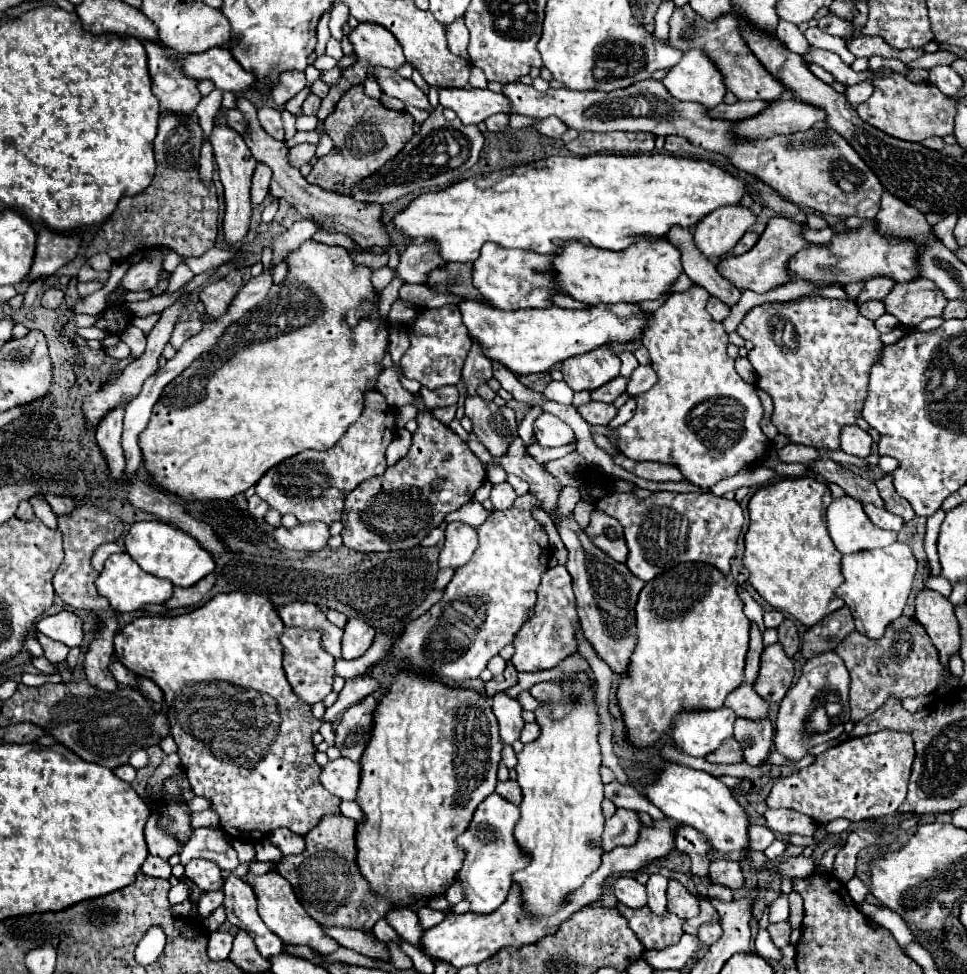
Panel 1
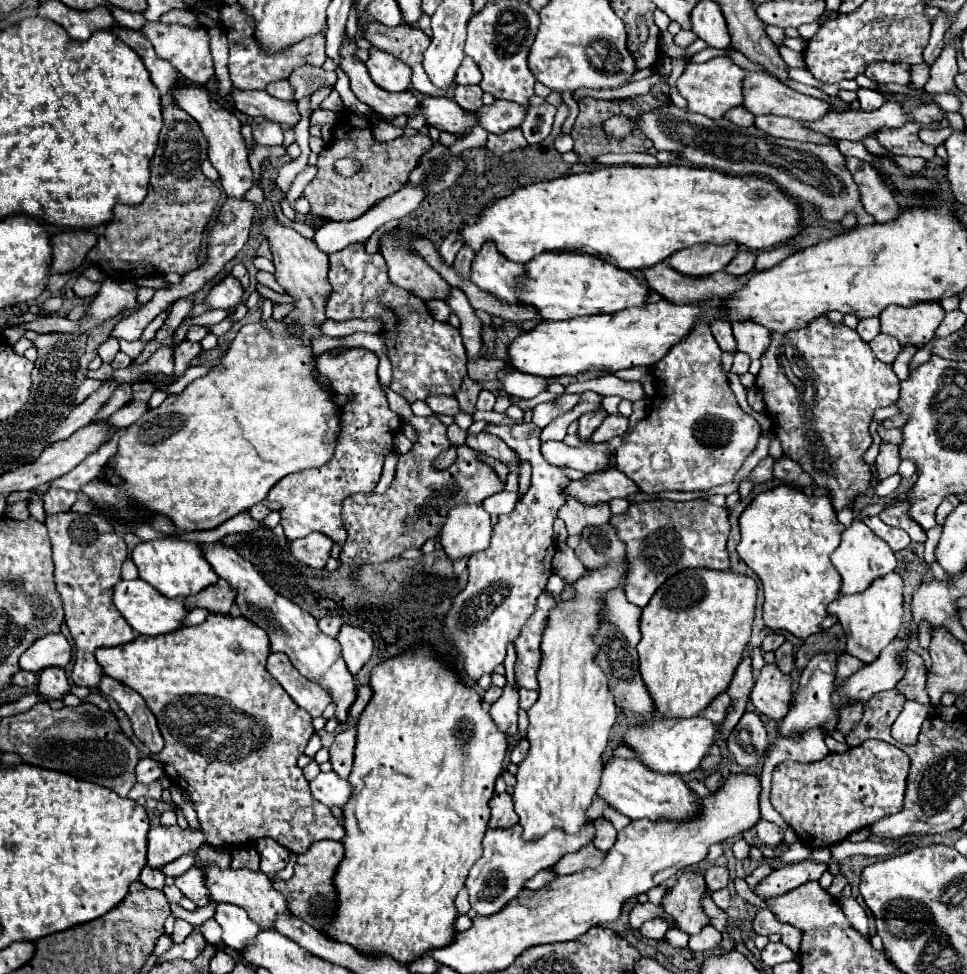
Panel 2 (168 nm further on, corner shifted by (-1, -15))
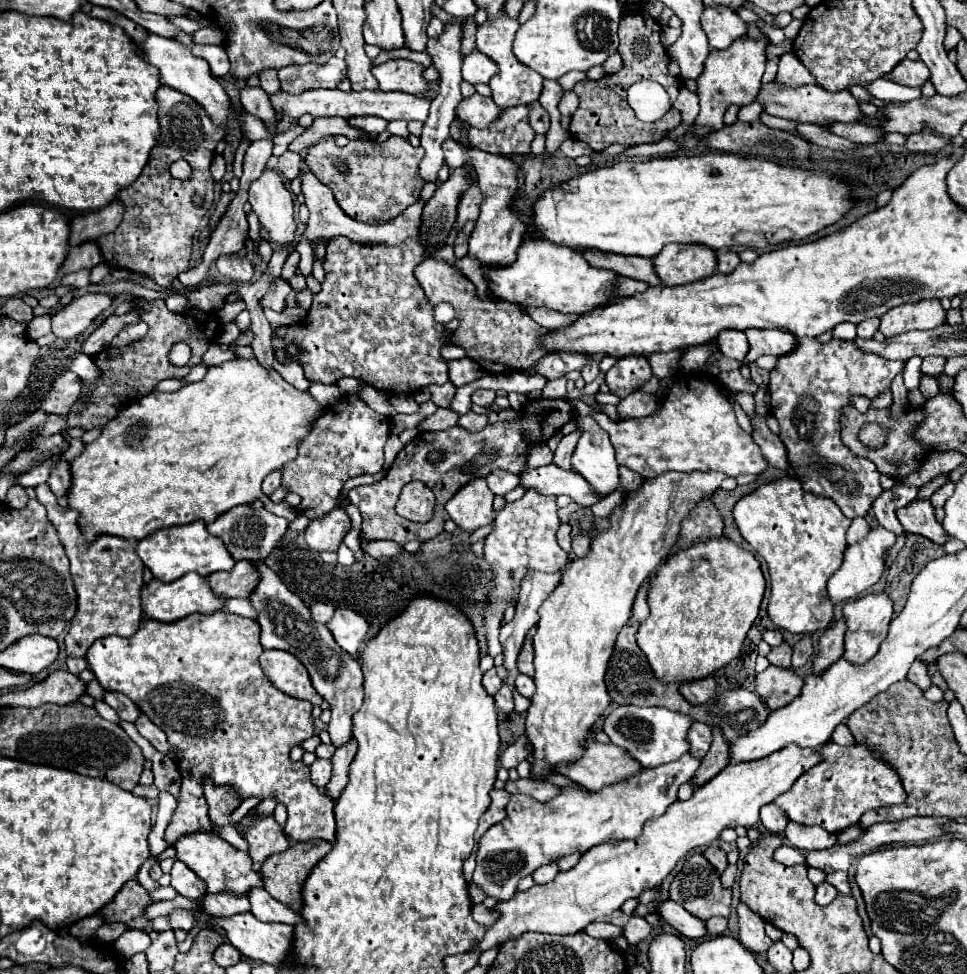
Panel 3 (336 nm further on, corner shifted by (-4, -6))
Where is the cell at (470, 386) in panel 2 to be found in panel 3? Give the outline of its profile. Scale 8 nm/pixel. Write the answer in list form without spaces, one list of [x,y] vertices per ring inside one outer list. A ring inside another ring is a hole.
[[[467,357],[459,361],[449,361],[449,379],[455,387],[463,387],[481,377],[483,377],[483,369],[473,359]]]

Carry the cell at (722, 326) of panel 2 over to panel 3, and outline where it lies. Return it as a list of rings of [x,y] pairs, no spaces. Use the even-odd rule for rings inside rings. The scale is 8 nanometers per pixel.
[[[721,331],[717,337],[717,345],[725,357],[737,359],[737,361],[745,359],[749,351],[749,343],[743,331]]]

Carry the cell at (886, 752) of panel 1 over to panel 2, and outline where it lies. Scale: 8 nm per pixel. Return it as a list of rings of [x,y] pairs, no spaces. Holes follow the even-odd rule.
[[[864,740],[864,744],[856,748],[848,748],[842,754],[830,752],[820,762],[784,762],[776,766],[772,776],[772,792],[770,802],[774,810],[794,828],[800,842],[810,850],[828,848],[836,842],[842,842],[852,832],[866,828],[888,814],[896,814],[902,810],[902,800],[906,792],[908,778],[908,756],[900,752],[892,744],[884,744],[882,740]]]

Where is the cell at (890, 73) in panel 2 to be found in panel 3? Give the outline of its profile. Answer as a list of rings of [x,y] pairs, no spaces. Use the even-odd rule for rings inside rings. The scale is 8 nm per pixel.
[[[903,59],[895,65],[895,71],[891,71],[891,75],[885,75],[885,79],[907,87],[921,87],[929,79],[929,69],[923,61]]]

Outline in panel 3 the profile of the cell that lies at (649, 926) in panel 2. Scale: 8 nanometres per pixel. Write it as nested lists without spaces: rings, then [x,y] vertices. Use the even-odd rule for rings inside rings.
[[[631,917],[629,923],[625,925],[625,939],[631,945],[635,945],[635,943],[647,939],[651,935],[651,931],[653,931],[653,927],[645,921],[645,917]]]

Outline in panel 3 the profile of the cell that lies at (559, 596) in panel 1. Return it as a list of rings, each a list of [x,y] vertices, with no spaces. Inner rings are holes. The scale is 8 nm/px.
[[[537,625],[531,628],[525,637],[525,643],[521,647],[521,653],[519,653],[519,659],[517,659],[517,667],[523,675],[529,675],[533,677],[535,675],[535,669],[533,669],[533,635],[537,631]]]

